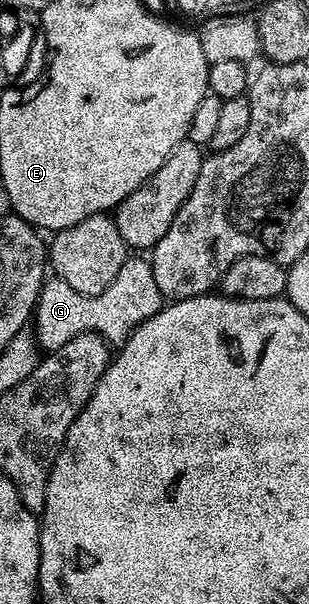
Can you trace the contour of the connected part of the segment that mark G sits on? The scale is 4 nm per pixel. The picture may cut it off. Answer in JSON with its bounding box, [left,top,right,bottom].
[34,256,166,351]

